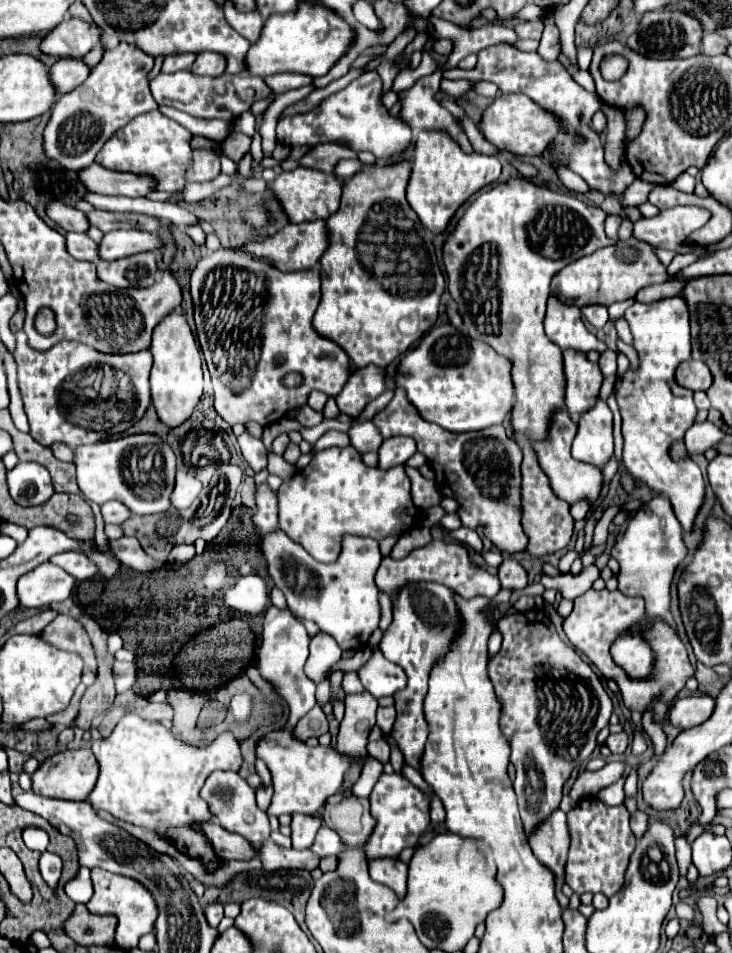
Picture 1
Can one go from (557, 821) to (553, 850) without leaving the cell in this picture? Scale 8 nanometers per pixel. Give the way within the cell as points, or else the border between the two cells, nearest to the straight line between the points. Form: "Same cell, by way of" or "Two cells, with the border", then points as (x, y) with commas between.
Same cell, by way of (557, 837)

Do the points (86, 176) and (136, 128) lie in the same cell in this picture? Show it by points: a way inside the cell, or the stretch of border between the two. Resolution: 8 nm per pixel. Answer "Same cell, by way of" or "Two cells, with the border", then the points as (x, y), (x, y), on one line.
Two cells, with the border (94, 162), (98, 163), (99, 165), (103, 165), (103, 167), (106, 167), (107, 169), (113, 171), (134, 173), (138, 176), (150, 177), (153, 189)

